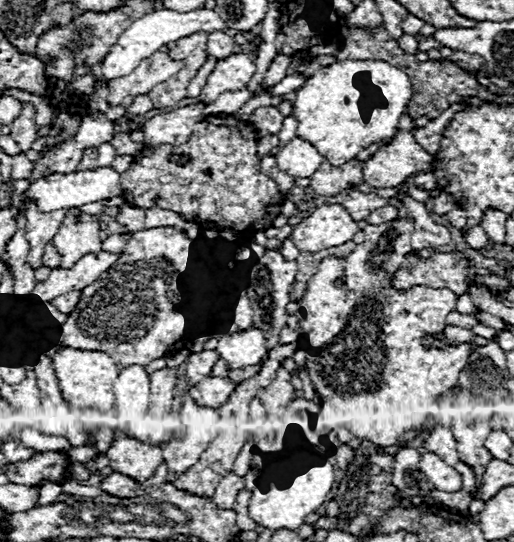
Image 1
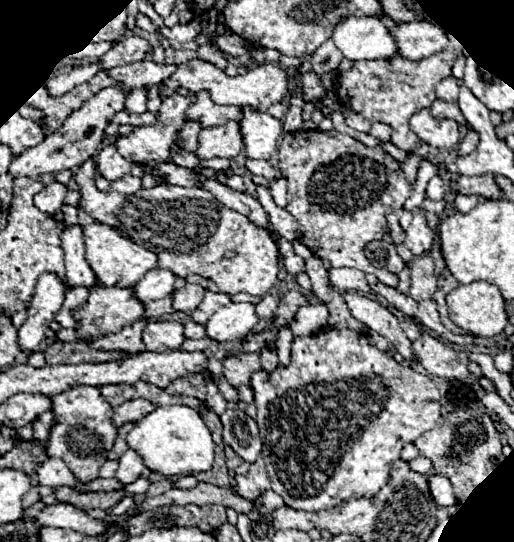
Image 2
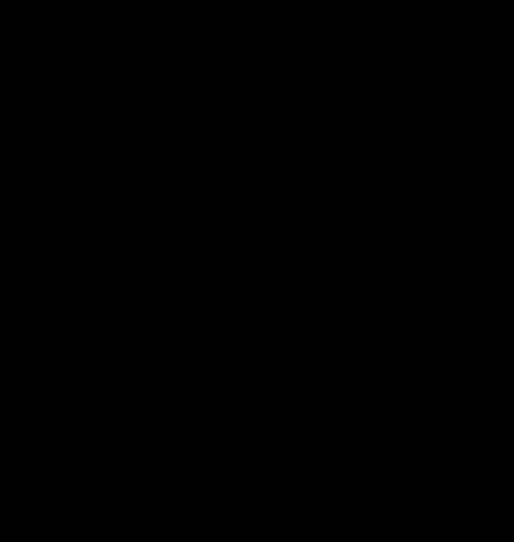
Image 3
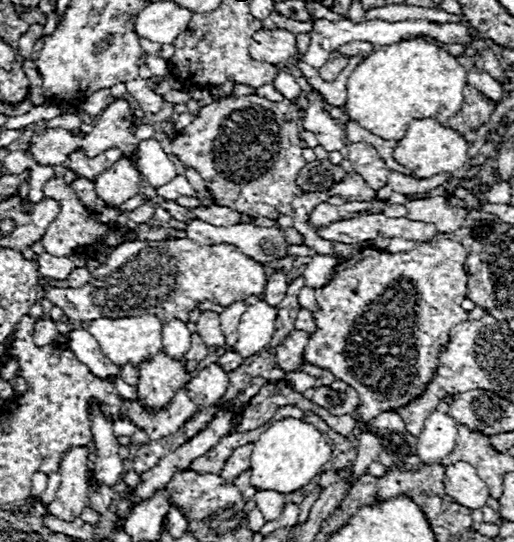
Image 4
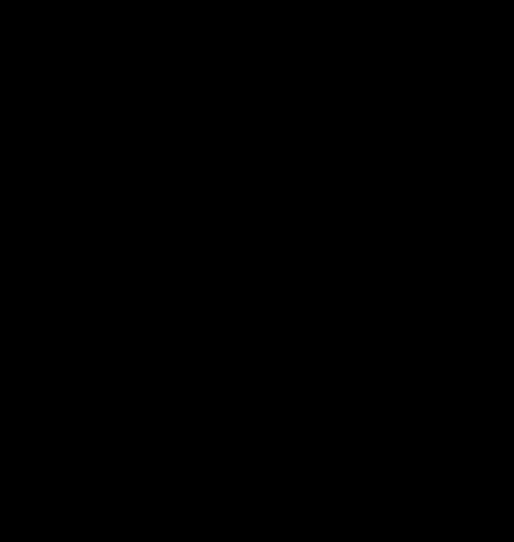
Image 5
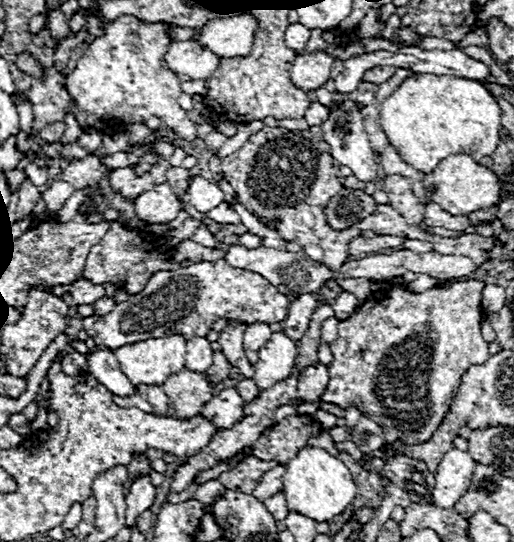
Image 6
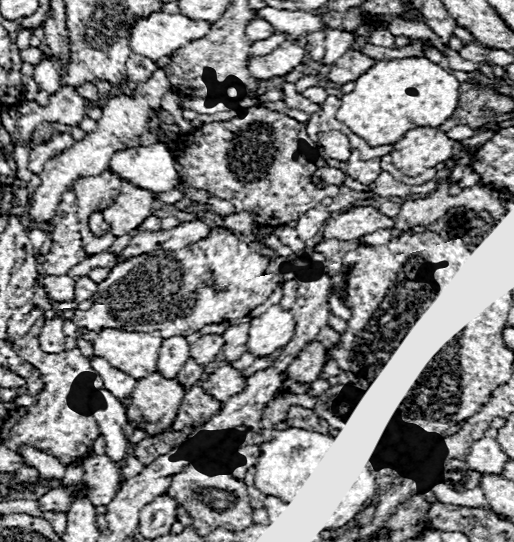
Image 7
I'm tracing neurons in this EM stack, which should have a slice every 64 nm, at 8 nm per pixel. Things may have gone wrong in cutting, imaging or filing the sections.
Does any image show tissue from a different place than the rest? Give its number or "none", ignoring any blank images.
none

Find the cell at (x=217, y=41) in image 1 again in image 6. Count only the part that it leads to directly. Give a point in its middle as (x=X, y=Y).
(x=296, y=37)

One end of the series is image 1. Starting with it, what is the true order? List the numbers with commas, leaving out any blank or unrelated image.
1, 7, 2, 4, 6

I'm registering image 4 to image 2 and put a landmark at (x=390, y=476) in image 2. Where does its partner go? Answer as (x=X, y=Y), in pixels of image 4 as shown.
(x=466, y=334)

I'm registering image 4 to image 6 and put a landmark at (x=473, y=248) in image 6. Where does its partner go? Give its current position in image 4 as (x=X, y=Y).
(x=441, y=212)

